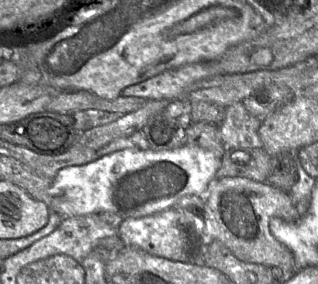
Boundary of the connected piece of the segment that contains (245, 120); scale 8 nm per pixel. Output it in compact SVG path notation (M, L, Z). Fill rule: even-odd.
M243 102L227 107L220 132L225 151L250 150L262 146L260 128L263 121L253 116Z

